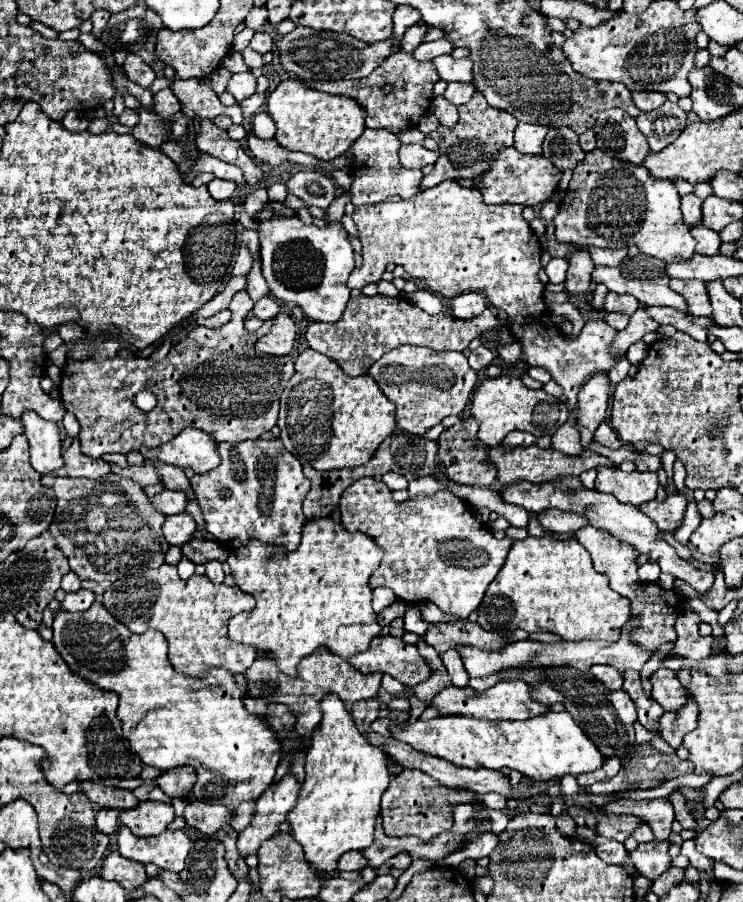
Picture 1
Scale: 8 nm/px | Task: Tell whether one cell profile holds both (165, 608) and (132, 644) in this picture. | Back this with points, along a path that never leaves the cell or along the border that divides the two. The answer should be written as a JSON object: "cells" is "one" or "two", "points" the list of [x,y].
{"cells":"two","points":[[109,611],[115,619],[126,625],[128,630],[133,633],[141,634],[149,629],[160,631],[168,643],[169,663]]}

